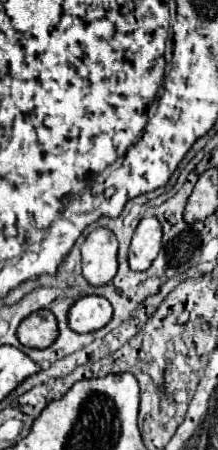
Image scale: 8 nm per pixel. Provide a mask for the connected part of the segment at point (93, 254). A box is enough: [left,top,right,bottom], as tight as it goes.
[81,227,117,285]

